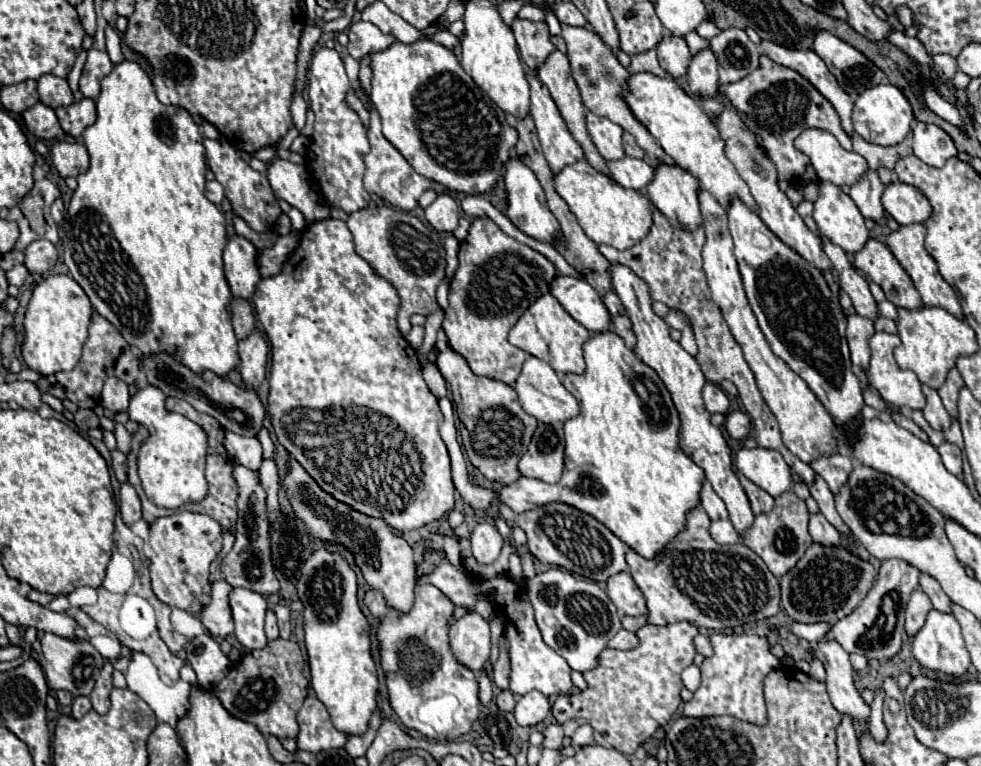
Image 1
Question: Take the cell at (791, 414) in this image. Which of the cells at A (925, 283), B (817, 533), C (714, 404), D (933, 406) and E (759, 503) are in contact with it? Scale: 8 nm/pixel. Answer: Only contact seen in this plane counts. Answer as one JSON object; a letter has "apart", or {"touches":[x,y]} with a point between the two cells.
{"A":"apart","B":"apart","C":"apart","D":"apart","E":"apart"}

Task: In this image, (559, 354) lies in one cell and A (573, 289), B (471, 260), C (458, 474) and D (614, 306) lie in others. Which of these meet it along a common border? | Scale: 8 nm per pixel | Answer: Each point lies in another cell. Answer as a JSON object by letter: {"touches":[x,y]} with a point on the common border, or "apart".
{"A":{"touches":[569,313]},"B":{"touches":[517,320]},"C":{"touches":[583,358]},"D":"apart"}

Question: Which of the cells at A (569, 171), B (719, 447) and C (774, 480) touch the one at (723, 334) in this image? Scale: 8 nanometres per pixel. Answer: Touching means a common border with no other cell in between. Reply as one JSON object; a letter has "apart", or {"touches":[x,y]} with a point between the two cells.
{"A":{"touches":[634,244]},"B":{"touches":[637,276]},"C":{"touches":[777,452]}}

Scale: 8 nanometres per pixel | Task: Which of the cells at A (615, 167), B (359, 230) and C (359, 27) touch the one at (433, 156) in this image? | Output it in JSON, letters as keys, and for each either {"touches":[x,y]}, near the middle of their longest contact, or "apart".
{"A":"apart","B":"apart","C":{"touches":[380,50]}}

